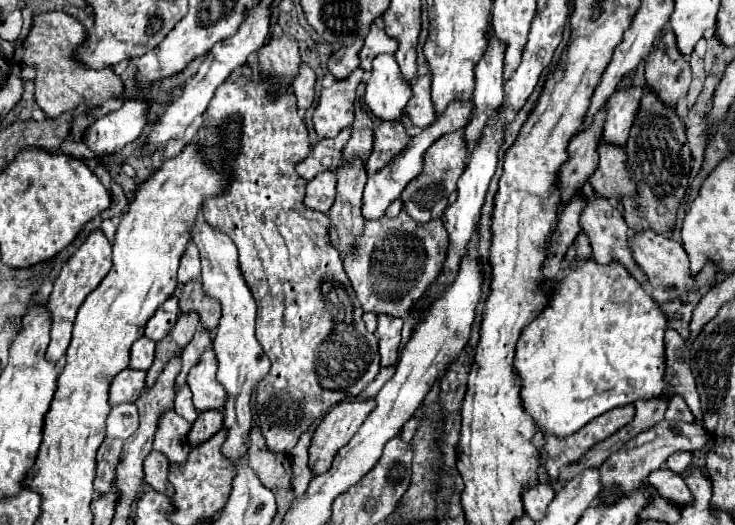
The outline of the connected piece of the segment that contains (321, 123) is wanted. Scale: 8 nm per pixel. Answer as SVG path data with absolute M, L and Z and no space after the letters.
M356 68L348 78L338 80L336 86L326 86L320 92L318 108L314 112L314 130L320 138L334 138L342 128L354 122L354 96L362 82L364 70Z

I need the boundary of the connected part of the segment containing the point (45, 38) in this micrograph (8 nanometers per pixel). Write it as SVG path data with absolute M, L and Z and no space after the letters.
M42 12L36 14L32 30L24 40L24 64L36 68L36 104L46 112L48 118L58 118L64 112L72 112L84 104L84 114L92 114L102 108L106 100L118 100L124 96L122 78L108 66L104 70L92 70L76 58L76 48L88 40L84 26L64 12Z

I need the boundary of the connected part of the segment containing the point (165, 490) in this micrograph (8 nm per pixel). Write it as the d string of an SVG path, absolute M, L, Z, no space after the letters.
M150 452L150 456L144 460L144 474L146 482L166 496L174 496L174 486L168 482L168 470L170 462L160 452Z

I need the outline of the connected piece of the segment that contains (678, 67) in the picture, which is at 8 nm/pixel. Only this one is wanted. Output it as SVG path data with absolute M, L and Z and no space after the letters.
M666 30L646 58L646 86L670 108L688 94L692 82L690 62L678 52L674 32Z

